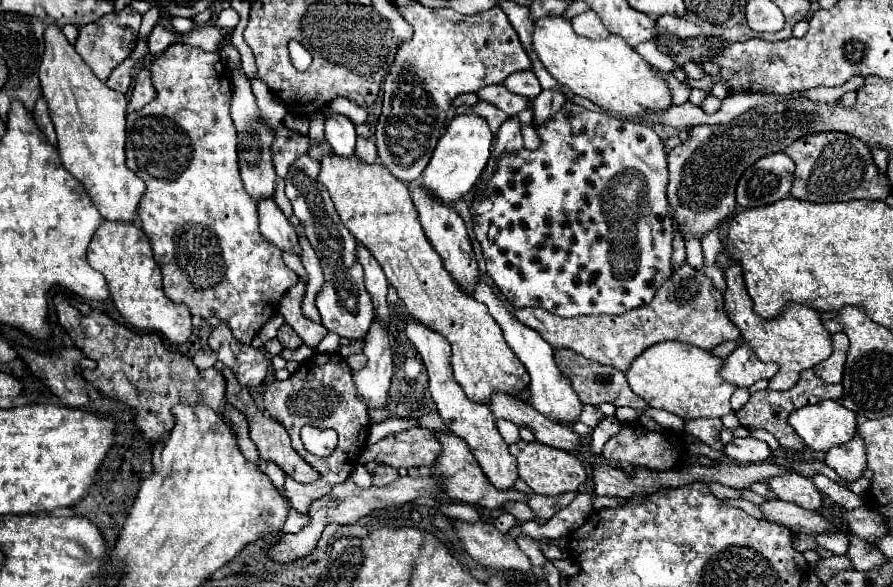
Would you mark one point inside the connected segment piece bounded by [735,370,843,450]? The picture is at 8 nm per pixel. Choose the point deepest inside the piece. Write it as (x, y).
(767, 409)

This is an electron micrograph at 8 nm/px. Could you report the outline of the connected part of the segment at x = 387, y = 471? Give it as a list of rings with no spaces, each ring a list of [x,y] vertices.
[[[365,464],[365,468],[369,470],[369,474],[373,476],[373,484],[375,486],[387,486],[391,482],[395,482],[399,476],[405,474],[405,470],[397,470],[393,466],[385,466],[385,464]]]

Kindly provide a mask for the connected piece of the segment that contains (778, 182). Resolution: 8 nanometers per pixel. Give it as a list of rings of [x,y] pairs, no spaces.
[[[783,152],[757,160],[737,184],[737,204],[753,208],[787,198],[793,186],[793,170],[793,160]]]

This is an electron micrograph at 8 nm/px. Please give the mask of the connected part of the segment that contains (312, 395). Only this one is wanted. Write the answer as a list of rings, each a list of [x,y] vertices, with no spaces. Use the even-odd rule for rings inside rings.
[[[315,354],[313,358],[303,362],[297,368],[297,372],[293,372],[287,380],[275,380],[265,388],[265,410],[273,420],[285,426],[285,430],[291,436],[295,452],[321,474],[315,484],[305,486],[295,480],[285,480],[285,496],[289,498],[291,508],[305,514],[313,500],[331,492],[333,486],[345,482],[349,474],[355,470],[359,452],[367,444],[367,408],[363,408],[363,404],[359,404],[359,398],[355,396],[355,384],[351,382],[351,368],[347,366],[347,362],[339,354]],[[307,424],[317,428],[333,428],[339,434],[337,448],[331,456],[317,458],[303,448],[299,430]]]

